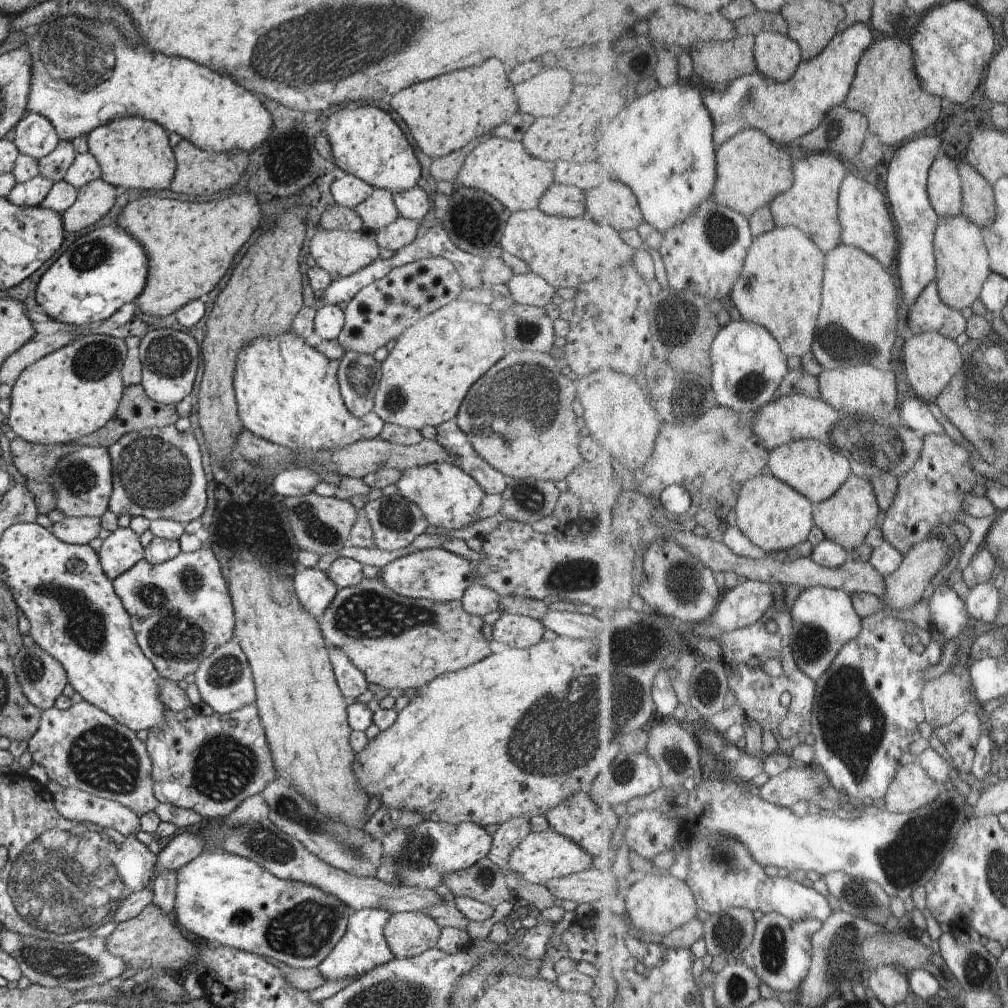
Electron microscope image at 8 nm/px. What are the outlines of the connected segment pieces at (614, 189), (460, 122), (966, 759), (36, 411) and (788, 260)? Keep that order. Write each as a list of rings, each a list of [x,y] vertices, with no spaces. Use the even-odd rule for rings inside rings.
[[[614,180],[612,184],[603,185],[585,191],[586,215],[600,225],[614,225],[621,231],[623,229],[639,229],[645,223],[646,217],[640,199],[634,189],[625,182]]]
[[[488,60],[482,66],[470,70],[458,70],[452,74],[444,74],[432,80],[417,82],[412,86],[403,88],[392,96],[390,106],[410,129],[416,146],[432,159],[442,158],[460,150],[470,140],[494,132],[506,120],[510,120],[519,111],[518,98],[516,98],[515,85],[509,81],[509,75],[504,72],[502,62]]]
[[[964,713],[952,724],[937,728],[937,734],[948,752],[954,758],[957,768],[966,773],[972,773],[978,746],[982,740],[984,722],[978,713]]]
[[[86,335],[30,364],[14,383],[7,428],[26,442],[48,446],[98,432],[118,412],[125,387],[122,369],[126,354],[124,339]]]
[[[794,225],[776,227],[757,237],[747,258],[744,274],[731,296],[737,308],[742,310],[744,318],[766,325],[777,335],[786,354],[806,356],[812,352],[816,342],[816,328],[824,300],[826,268],[828,254],[805,230]],[[762,308],[766,308],[768,318],[764,318],[766,314]]]

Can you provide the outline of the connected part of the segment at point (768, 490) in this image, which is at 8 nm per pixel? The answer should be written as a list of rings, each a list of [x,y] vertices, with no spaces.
[[[773,472],[757,476],[741,490],[737,506],[738,525],[767,552],[792,549],[809,540],[817,528],[817,503]]]

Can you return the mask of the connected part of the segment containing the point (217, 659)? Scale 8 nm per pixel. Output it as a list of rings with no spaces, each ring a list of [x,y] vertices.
[[[228,640],[206,658],[194,673],[194,680],[200,692],[202,707],[220,714],[240,710],[256,702],[255,682],[246,654],[236,640]]]

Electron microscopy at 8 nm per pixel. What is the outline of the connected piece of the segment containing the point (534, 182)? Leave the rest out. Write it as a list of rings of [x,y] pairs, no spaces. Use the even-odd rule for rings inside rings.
[[[491,136],[484,142],[480,142],[466,155],[466,158],[458,172],[457,184],[472,186],[478,190],[484,190],[494,196],[502,206],[506,206],[506,212],[513,213],[536,209],[538,202],[546,189],[552,185],[555,163],[546,162],[531,155],[521,141]]]

